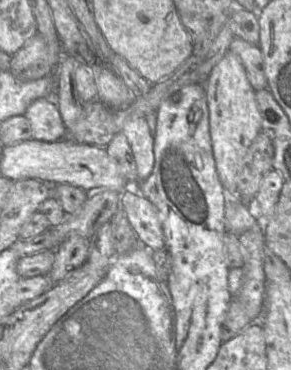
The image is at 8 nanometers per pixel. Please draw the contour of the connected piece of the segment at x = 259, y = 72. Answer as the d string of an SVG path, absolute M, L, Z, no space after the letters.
M234 36L229 51L234 53L243 64L247 78L255 91L268 88L263 55L259 45Z

